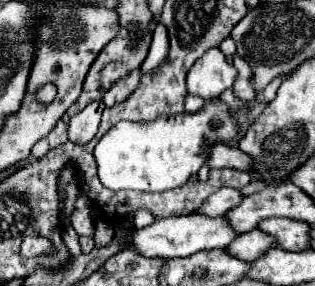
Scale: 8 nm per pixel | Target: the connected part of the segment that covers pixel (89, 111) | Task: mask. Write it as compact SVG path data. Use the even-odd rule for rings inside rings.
M91 101L83 111L79 111L75 117L69 121L69 141L73 143L87 143L95 137L101 113L103 113L103 101Z

